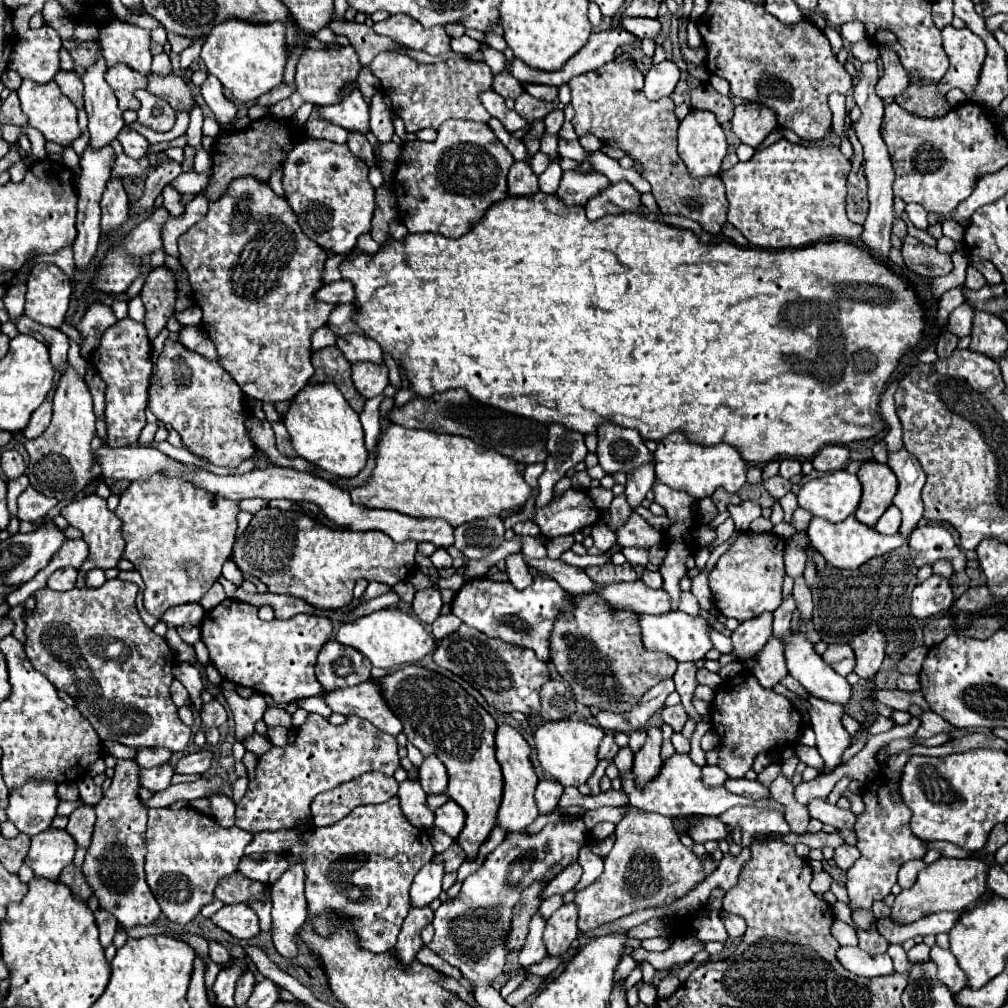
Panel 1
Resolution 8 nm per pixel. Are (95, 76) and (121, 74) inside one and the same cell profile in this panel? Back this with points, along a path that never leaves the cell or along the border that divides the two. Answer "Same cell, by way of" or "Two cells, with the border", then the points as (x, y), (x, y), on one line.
Two cells, with the border (108, 67), (105, 80), (113, 89), (119, 108), (122, 111)

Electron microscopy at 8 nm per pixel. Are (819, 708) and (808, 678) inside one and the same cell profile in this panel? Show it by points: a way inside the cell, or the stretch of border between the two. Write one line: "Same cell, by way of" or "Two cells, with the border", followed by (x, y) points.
Two cells, with the border (788, 673), (793, 678), (796, 678), (796, 681), (799, 681), (799, 684), (810, 697), (818, 698), (831, 704), (840, 704), (844, 707)

